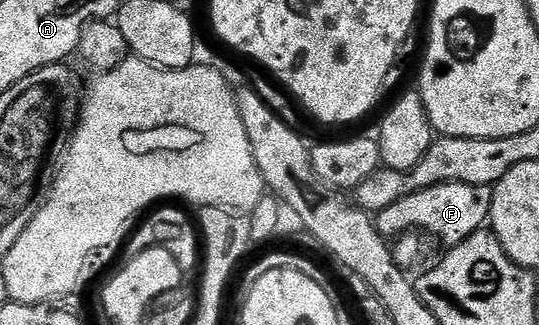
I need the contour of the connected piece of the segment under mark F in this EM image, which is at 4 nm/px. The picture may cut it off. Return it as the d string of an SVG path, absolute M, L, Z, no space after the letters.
M463 183L432 185L428 189L412 193L408 197L400 197L400 201L392 201L392 205L388 205L388 209L377 212L374 227L387 241L394 241L399 236L410 232L425 233L424 231L427 231L428 234L435 235L443 243L443 248L449 249L460 245L465 239L472 237L472 233L481 231L487 226L493 196L493 190L484 185L464 185Z

